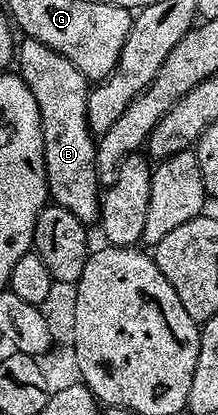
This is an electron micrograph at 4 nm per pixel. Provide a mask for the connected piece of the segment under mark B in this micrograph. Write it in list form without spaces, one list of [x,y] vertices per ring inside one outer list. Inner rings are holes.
[[[24,38],[17,47],[17,73],[29,85],[41,113],[43,152],[47,193],[56,207],[69,209],[73,217],[91,225],[99,218],[101,184],[95,164],[96,136],[87,126],[87,93],[89,80],[57,49],[41,45],[41,41]]]

